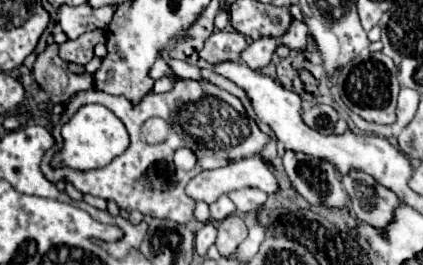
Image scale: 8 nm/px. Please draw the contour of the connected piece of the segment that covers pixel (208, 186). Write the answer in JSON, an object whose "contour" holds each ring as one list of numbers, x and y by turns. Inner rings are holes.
{"contour":[[258,155,196,175,188,183,186,193,196,201,214,203,220,195,244,187,254,187,268,195,278,191,278,181,272,169]]}

